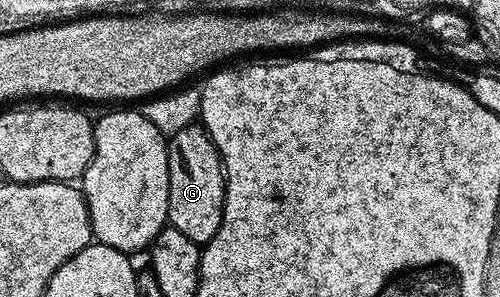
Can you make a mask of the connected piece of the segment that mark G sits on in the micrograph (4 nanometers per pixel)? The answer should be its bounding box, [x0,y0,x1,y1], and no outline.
[167,123,227,247]

